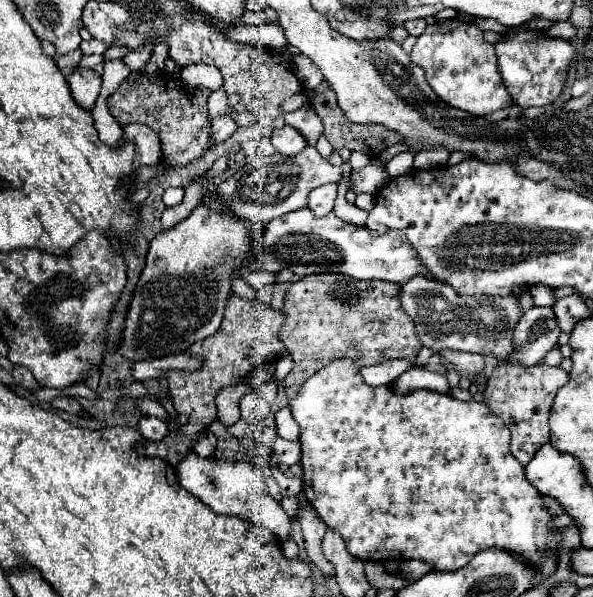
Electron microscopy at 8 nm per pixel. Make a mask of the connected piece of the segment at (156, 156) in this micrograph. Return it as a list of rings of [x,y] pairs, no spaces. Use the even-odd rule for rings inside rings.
[[[125,125],[123,127],[125,131],[125,139],[131,139],[135,143],[135,149],[137,149],[137,161],[147,165],[147,167],[153,167],[153,165],[159,165],[163,161],[163,149],[161,149],[161,141],[159,141],[159,135],[147,127],[147,125]]]

